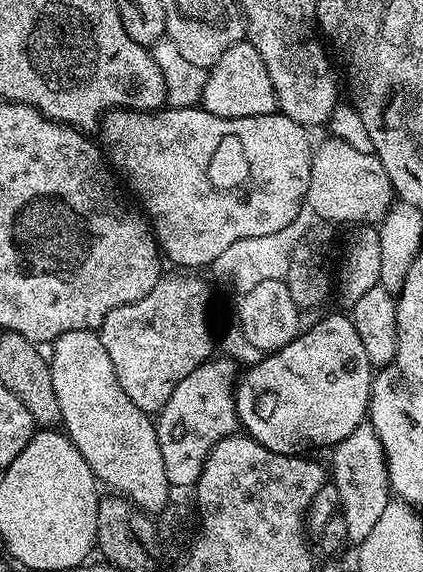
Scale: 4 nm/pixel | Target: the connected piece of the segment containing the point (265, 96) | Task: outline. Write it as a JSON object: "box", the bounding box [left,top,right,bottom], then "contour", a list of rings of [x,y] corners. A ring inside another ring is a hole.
{"box":[201,40,279,119],"contour":[[[249,40],[237,42],[217,63],[212,65],[208,74],[201,107],[214,117],[241,119],[253,115],[269,115],[279,108],[277,95],[273,91],[273,82],[269,79],[269,71],[265,71],[265,59],[257,55],[257,47]]]}

